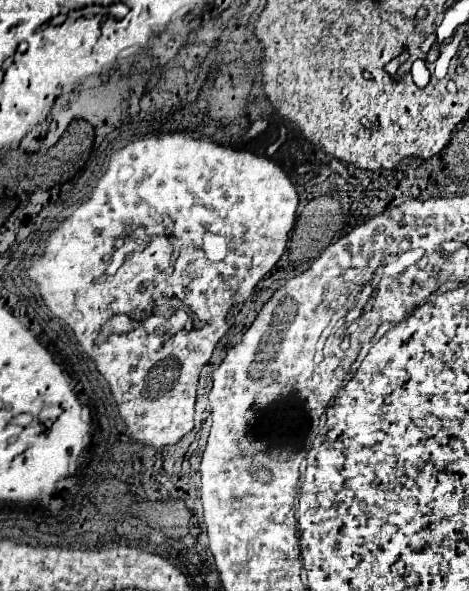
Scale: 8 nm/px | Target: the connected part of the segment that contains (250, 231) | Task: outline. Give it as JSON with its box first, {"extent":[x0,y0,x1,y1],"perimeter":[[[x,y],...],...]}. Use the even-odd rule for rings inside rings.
{"extent":[27,136,299,450],"perimeter":[[[151,136],[115,150],[91,198],[49,234],[45,250],[29,268],[27,278],[37,284],[51,314],[73,328],[77,342],[107,380],[133,442],[159,450],[193,430],[199,372],[217,342],[233,326],[235,314],[253,294],[257,282],[285,252],[289,232],[295,226],[297,204],[299,196],[287,172],[265,156],[225,148],[209,138]],[[137,228],[145,228],[145,234],[155,242],[143,252],[127,256],[119,272],[107,276],[105,250],[115,246],[115,236]],[[117,314],[133,320],[133,328],[121,334],[113,332],[107,338],[101,336],[105,322]]]}

